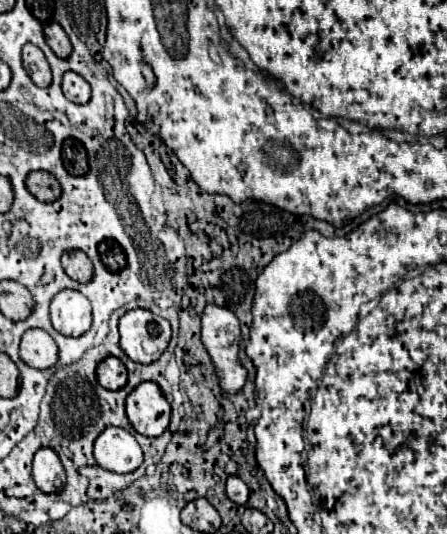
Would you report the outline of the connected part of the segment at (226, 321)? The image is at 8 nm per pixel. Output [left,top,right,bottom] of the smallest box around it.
[201,304,247,392]

